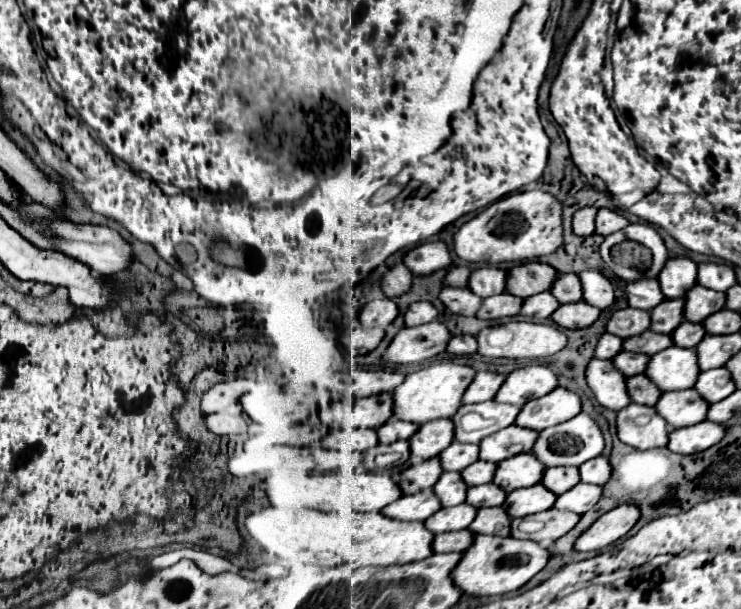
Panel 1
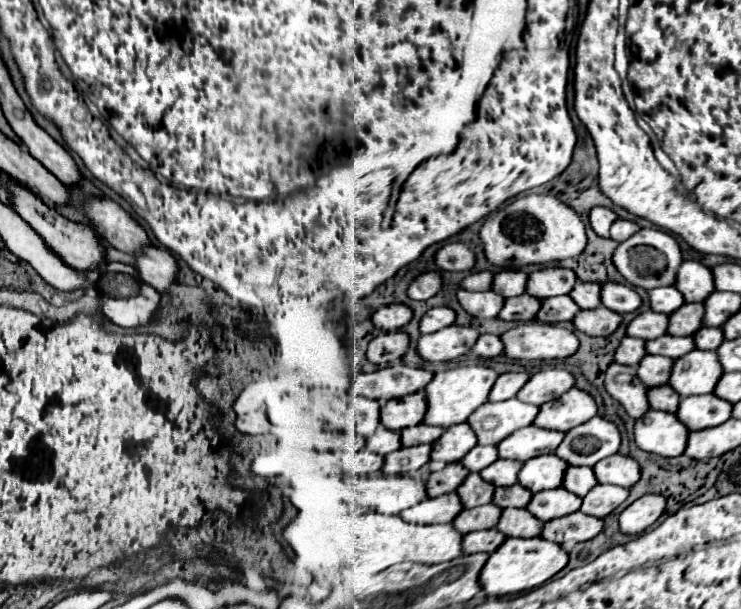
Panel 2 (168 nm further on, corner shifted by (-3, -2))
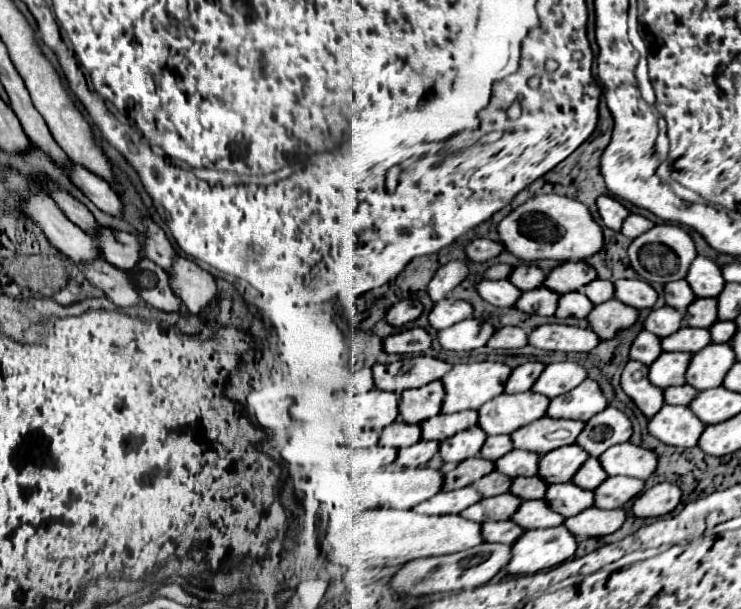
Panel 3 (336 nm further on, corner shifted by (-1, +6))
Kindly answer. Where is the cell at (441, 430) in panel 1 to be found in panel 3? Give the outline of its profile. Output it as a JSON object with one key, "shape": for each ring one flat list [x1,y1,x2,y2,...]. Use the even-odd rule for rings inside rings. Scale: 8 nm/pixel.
{"shape":[[474,426,474,428,468,428,466,432,458,432,456,436,442,440,438,452,444,462,458,464,458,462,478,454,484,440,486,440,486,432,482,432,482,428,478,428,478,426]]}

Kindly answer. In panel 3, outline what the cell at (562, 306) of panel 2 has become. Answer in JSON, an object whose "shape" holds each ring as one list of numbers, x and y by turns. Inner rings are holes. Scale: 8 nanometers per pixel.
{"shape":[[570,292,566,296,560,296,556,306,556,318,586,318,588,312,594,308,594,304,580,292]]}

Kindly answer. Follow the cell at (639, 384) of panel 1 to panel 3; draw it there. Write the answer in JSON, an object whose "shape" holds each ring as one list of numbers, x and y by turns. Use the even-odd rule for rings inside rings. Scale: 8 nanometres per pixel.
{"shape":[[684,384,684,386,670,386,670,388,664,388,662,392,664,392,664,402,666,404,674,404,674,406,686,406,698,394,698,390,688,386,688,384]]}

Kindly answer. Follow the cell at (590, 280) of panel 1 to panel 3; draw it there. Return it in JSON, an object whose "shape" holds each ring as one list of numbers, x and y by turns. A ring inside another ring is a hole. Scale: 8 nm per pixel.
{"shape":[[634,278,634,280,616,280,614,298,632,308,644,310,644,308,654,308,658,294,648,282]]}

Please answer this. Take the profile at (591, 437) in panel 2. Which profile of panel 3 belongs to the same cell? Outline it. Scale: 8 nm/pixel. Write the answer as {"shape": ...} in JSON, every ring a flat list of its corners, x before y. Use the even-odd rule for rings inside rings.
{"shape":[[608,406,606,410,594,414,586,422,576,444,584,448,592,458,598,458,610,446,628,442,630,434,632,434,632,422,628,420,628,416,622,410]]}

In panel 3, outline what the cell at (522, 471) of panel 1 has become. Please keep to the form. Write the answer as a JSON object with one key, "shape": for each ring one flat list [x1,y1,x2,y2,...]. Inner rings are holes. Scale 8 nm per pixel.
{"shape":[[576,444,554,448,554,450,540,456,538,476,546,484,570,482,574,472,584,464,586,458,588,458,588,454,582,448,578,448]]}

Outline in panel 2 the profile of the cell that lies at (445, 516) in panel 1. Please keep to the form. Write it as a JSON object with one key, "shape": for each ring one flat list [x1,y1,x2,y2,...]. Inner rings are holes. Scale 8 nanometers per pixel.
{"shape":[[486,504,486,506,472,508,472,510,462,510,452,524,454,524,454,528,458,532,468,534,468,532,474,532,474,530,496,528,500,516,502,516,502,508,500,506]]}

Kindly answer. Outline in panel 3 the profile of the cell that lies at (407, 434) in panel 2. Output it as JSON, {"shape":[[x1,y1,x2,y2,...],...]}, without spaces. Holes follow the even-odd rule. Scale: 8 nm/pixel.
{"shape":[[456,412,456,414,438,414,420,424,422,440,444,440,460,430,466,430,478,422,476,412]]}

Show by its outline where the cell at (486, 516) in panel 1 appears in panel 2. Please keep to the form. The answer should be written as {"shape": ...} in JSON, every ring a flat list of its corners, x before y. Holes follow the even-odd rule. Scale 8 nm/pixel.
{"shape":[[504,508,496,530,504,532,506,536,536,538,536,536,540,536,542,526,544,526,544,522,536,520,536,516,532,516,524,508]]}

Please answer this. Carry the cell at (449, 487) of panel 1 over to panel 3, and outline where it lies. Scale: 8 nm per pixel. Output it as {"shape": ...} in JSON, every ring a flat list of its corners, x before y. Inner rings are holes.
{"shape":[[490,472,476,480,472,486,482,494,482,496,498,496,510,490,510,476,502,476,500,472]]}

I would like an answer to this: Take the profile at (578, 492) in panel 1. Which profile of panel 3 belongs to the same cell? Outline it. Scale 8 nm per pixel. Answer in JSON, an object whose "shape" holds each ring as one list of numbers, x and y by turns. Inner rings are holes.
{"shape":[[608,476,594,490,594,506,598,508,622,508,628,500,636,498,642,492,644,482,628,476]]}

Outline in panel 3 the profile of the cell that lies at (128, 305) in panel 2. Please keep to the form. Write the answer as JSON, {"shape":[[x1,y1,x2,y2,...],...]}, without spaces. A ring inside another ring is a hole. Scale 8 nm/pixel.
{"shape":[[140,260,140,272,154,272,156,274,156,286,152,290,138,290,138,296,142,298,142,302,146,302,148,306,154,306,162,312,174,312,182,306,182,302,178,302,178,298,174,296,174,292,170,290,168,286,168,280,166,280,166,272,162,268,154,268,154,264,150,264,150,260]]}

